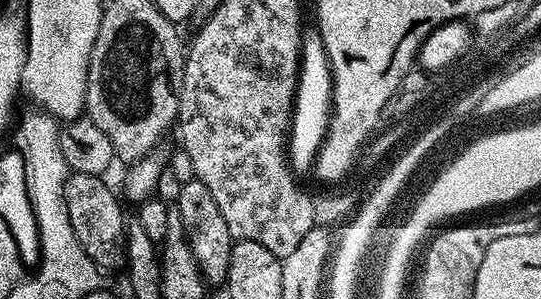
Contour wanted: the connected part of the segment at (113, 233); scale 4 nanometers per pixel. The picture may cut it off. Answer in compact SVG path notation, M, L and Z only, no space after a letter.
M69 172L68 182L64 185L64 202L66 215L70 219L70 227L86 255L101 270L108 268L124 256L124 235L126 232L126 216L120 210L121 198L107 185L104 177L82 175Z

